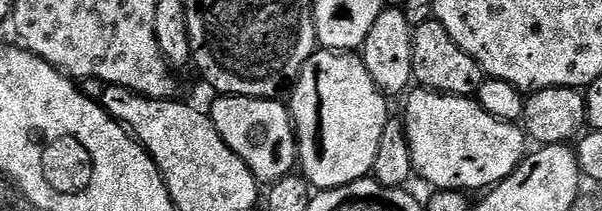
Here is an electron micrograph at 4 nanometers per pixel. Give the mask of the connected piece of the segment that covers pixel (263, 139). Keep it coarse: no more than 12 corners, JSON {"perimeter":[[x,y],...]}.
{"perimeter":[[221,95],[223,143],[259,183],[298,168],[286,102]]}

